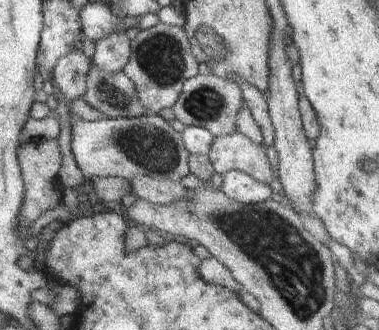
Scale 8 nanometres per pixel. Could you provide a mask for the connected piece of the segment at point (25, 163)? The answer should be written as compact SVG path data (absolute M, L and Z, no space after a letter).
M58 139L34 140L22 143L18 150L18 159L22 177L25 183L24 203L20 212L18 225L20 229L27 229L47 211L53 210L59 199L59 186L56 177L57 168L62 165L62 154Z

